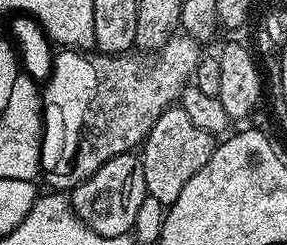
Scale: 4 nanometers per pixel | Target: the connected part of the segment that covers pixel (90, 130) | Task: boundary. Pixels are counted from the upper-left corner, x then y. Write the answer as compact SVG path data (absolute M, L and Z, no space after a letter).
M173 36L151 57L144 52L97 53L91 59L96 77L94 97L86 119L88 138L74 169L80 183L114 156L135 151L144 142L164 110L181 97L190 77L195 75L202 57L202 51L196 46L199 45L187 36Z

